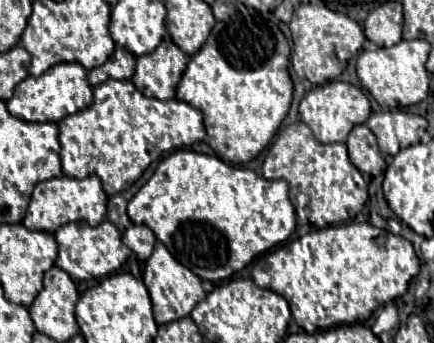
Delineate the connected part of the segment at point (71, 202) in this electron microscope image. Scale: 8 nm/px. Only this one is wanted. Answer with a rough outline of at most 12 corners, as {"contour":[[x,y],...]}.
{"contour":[[62,175],[34,187],[22,225],[60,225],[106,217],[98,175]]}

